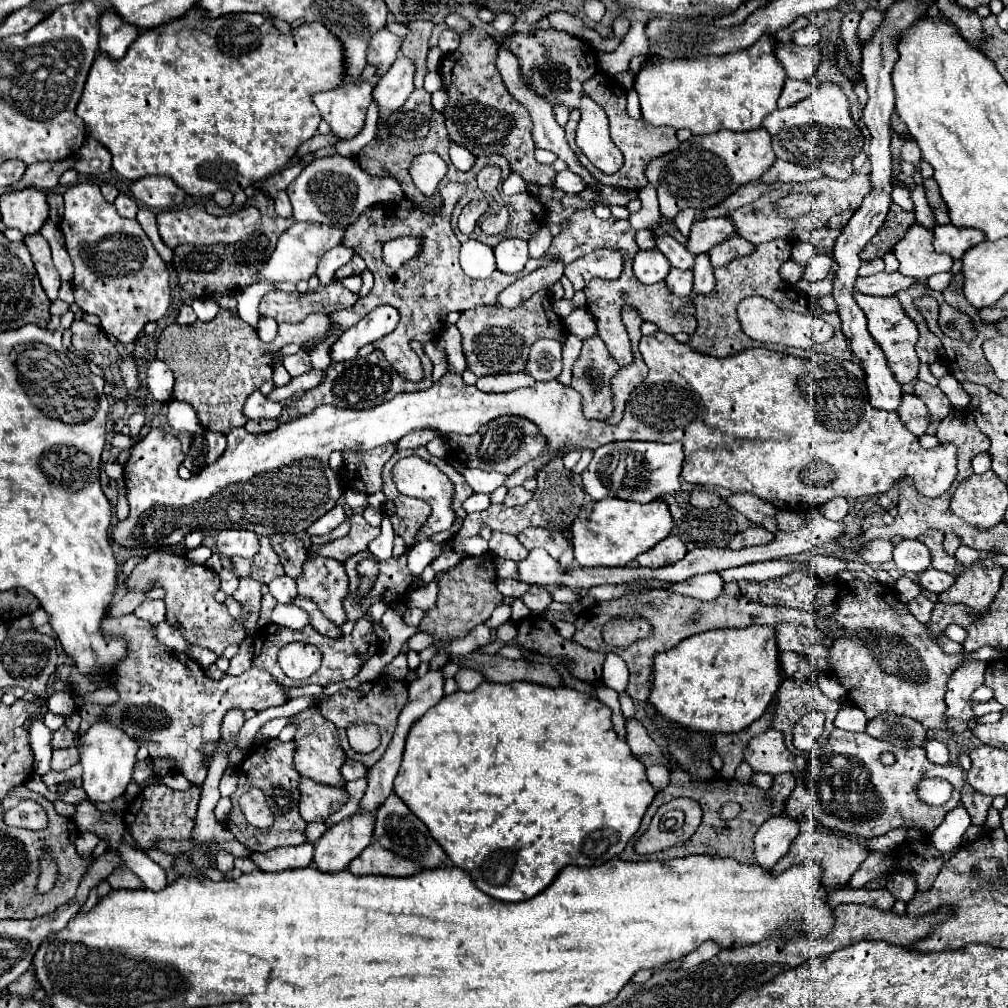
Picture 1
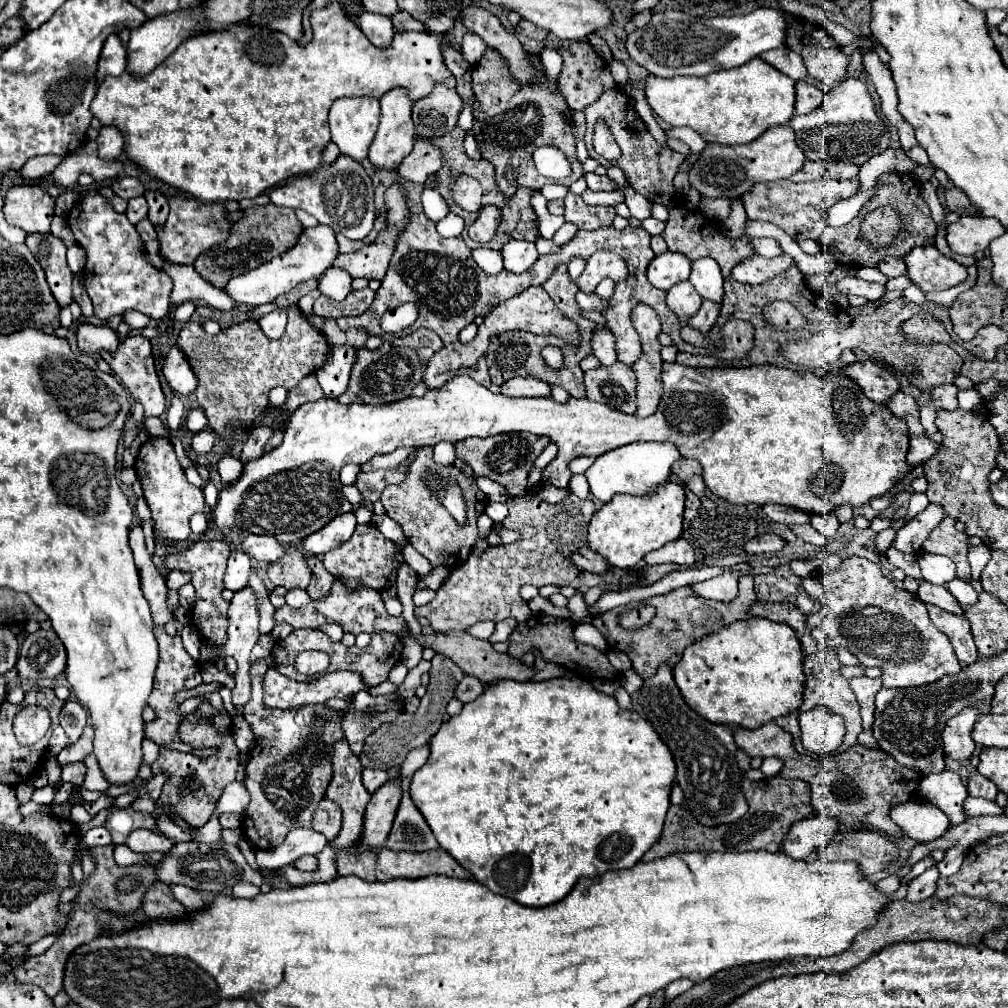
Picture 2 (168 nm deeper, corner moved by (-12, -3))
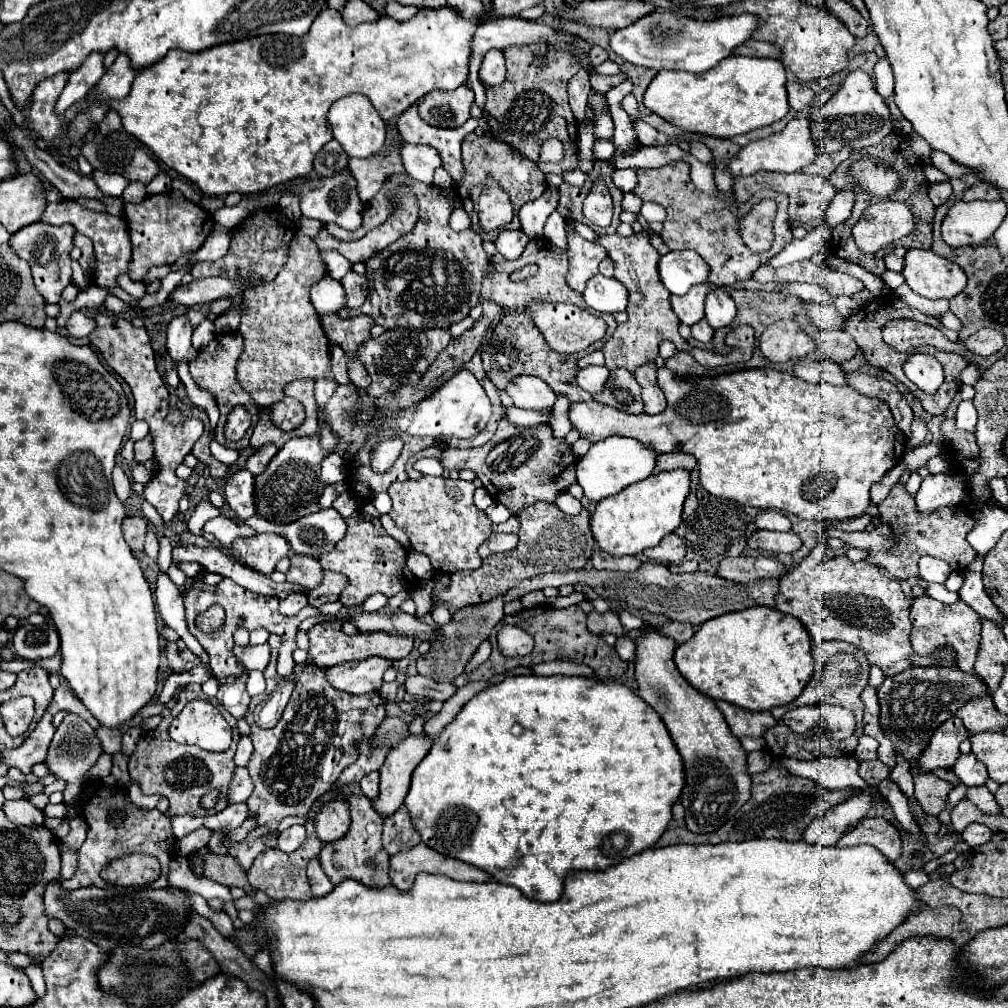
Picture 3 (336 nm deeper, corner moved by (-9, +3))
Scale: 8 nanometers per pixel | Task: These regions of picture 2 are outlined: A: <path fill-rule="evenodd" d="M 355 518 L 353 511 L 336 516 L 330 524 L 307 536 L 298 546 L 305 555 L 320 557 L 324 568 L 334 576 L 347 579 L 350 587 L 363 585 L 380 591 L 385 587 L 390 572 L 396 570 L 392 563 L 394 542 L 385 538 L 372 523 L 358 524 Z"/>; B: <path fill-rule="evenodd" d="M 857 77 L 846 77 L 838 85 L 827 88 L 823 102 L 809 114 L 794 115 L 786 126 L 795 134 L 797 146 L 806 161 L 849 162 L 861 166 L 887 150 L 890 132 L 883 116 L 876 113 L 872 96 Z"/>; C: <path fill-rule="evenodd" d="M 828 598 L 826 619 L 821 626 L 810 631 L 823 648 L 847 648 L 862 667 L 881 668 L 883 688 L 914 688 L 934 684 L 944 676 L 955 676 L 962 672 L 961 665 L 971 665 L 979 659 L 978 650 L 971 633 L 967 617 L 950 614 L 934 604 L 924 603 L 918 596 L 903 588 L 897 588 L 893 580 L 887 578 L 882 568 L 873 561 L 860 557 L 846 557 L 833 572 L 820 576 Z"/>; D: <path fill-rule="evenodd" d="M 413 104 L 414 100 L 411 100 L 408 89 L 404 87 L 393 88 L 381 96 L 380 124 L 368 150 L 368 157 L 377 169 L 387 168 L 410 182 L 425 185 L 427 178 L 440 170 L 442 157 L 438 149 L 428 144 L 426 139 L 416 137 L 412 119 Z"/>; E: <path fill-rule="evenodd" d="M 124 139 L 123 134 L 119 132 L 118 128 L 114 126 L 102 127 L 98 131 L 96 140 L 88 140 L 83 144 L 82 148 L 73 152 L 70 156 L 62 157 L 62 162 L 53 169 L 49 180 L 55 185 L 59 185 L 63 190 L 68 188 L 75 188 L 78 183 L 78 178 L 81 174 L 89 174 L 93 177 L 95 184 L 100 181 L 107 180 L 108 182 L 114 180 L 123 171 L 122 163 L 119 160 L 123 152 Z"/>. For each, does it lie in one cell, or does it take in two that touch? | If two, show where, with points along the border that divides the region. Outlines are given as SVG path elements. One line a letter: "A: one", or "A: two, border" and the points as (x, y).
A: two, border (357, 523), (347, 539), (329, 549), (320, 557)
B: one
C: two, border (926, 603), (925, 609), (930, 621), (949, 640), (956, 659), (961, 664)
D: two, border (416, 137), (412, 149), (400, 162), (396, 170)
E: two, border (95, 141), (97, 155), (101, 159), (118, 159)

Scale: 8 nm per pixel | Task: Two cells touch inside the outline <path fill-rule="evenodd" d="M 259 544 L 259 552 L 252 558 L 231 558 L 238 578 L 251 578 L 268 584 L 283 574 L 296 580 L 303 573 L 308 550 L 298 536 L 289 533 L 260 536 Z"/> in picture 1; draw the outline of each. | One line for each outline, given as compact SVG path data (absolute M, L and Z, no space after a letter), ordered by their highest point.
M276 533L270 536L272 546L279 556L284 575L298 579L303 573L304 562L308 557L305 543L296 535Z
M260 536L259 544L259 552L252 558L236 556L231 558L231 562L238 578L251 578L261 584L268 584L275 577L283 575L284 570L270 536Z

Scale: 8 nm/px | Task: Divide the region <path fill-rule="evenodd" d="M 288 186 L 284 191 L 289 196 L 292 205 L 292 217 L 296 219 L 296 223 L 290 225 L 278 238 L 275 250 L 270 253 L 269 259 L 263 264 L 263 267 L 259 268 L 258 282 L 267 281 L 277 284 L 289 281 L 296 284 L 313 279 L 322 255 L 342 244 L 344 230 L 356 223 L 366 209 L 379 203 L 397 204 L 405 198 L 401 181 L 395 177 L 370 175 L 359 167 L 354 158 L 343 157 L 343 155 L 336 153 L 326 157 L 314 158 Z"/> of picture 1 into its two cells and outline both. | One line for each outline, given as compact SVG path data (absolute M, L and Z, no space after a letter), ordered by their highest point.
M343 155L314 158L296 179L289 183L287 192L296 222L315 222L347 230L359 216L379 203L397 204L405 198L401 181L395 177L370 175L359 167L357 160Z
M296 222L290 225L278 238L275 250L258 271L258 282L299 283L313 279L316 274L318 261L322 255L342 244L344 230L337 227L315 222Z

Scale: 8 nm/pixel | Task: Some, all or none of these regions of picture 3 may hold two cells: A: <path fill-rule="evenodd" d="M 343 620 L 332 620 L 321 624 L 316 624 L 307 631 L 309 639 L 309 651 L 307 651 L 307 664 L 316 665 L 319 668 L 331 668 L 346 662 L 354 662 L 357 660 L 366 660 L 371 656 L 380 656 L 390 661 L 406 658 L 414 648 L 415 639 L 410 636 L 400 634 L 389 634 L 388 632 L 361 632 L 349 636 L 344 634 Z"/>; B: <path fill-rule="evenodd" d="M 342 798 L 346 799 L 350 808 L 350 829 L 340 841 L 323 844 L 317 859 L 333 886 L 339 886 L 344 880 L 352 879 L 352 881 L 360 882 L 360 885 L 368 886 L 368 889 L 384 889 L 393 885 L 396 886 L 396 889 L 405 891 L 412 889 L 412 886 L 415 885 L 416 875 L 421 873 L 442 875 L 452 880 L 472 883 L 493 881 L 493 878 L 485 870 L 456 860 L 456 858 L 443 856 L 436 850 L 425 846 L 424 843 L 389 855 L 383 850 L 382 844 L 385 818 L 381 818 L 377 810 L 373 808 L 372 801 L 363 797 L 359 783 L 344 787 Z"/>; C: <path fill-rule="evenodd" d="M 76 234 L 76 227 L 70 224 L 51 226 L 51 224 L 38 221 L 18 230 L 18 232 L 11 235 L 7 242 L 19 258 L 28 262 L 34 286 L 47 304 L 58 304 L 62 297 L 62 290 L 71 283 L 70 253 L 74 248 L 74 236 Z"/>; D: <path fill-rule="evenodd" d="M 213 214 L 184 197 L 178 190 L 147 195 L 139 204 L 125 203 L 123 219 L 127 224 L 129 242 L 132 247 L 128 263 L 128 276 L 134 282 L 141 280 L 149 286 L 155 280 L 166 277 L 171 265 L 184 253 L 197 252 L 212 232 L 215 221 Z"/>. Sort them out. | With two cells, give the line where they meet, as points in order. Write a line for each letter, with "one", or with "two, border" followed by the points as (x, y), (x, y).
A: one
B: two, border (390, 855), (389, 878), (392, 884)
C: one
D: two, border (170, 265), (167, 263), (154, 265), (145, 274), (144, 279)

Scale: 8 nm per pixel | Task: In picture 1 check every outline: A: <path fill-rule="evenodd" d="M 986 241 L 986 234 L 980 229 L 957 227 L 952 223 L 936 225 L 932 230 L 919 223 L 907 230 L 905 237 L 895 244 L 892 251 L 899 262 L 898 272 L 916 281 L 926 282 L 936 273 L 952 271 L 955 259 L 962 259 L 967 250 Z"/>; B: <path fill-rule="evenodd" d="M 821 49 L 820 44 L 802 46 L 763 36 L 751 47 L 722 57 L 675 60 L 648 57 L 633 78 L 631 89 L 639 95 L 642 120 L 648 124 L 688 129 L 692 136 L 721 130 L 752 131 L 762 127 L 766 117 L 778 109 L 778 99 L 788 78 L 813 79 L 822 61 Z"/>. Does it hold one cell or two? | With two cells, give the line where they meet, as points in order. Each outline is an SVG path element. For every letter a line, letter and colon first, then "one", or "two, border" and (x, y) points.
A: two, border (932, 229), (933, 248), (939, 253), (947, 254), (953, 260)
B: two, border (775, 41), (772, 50), (787, 78)

